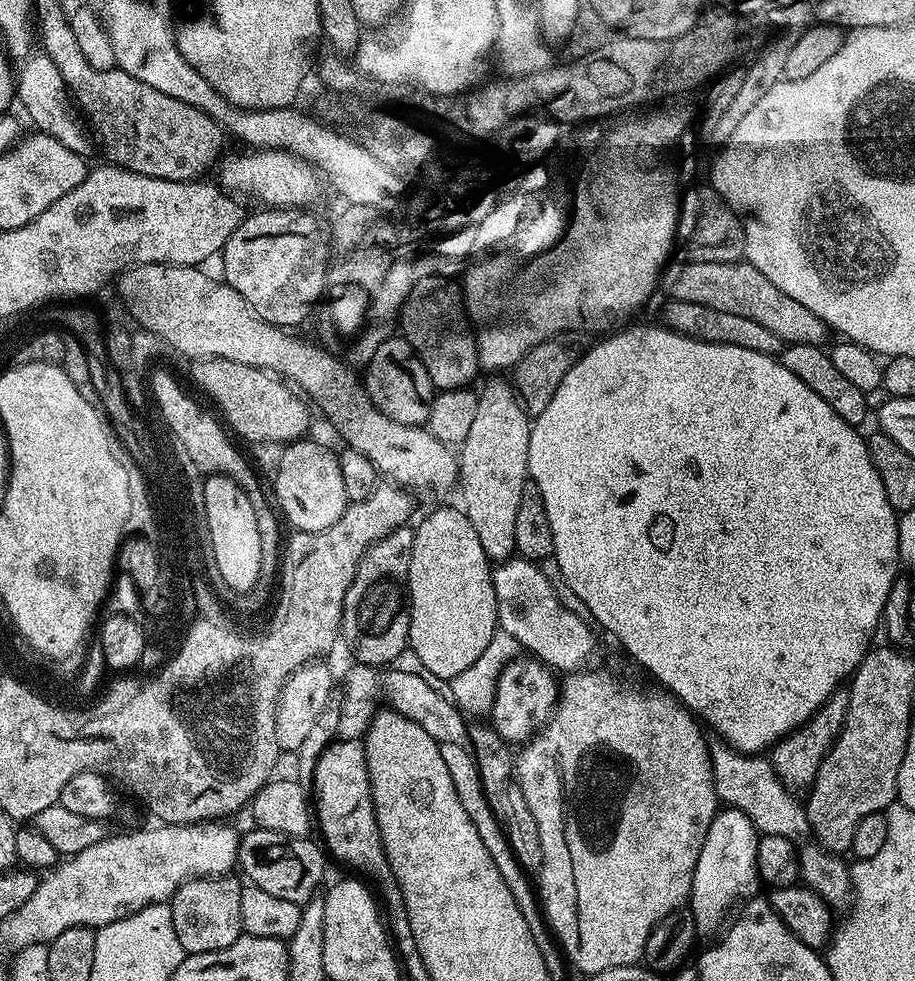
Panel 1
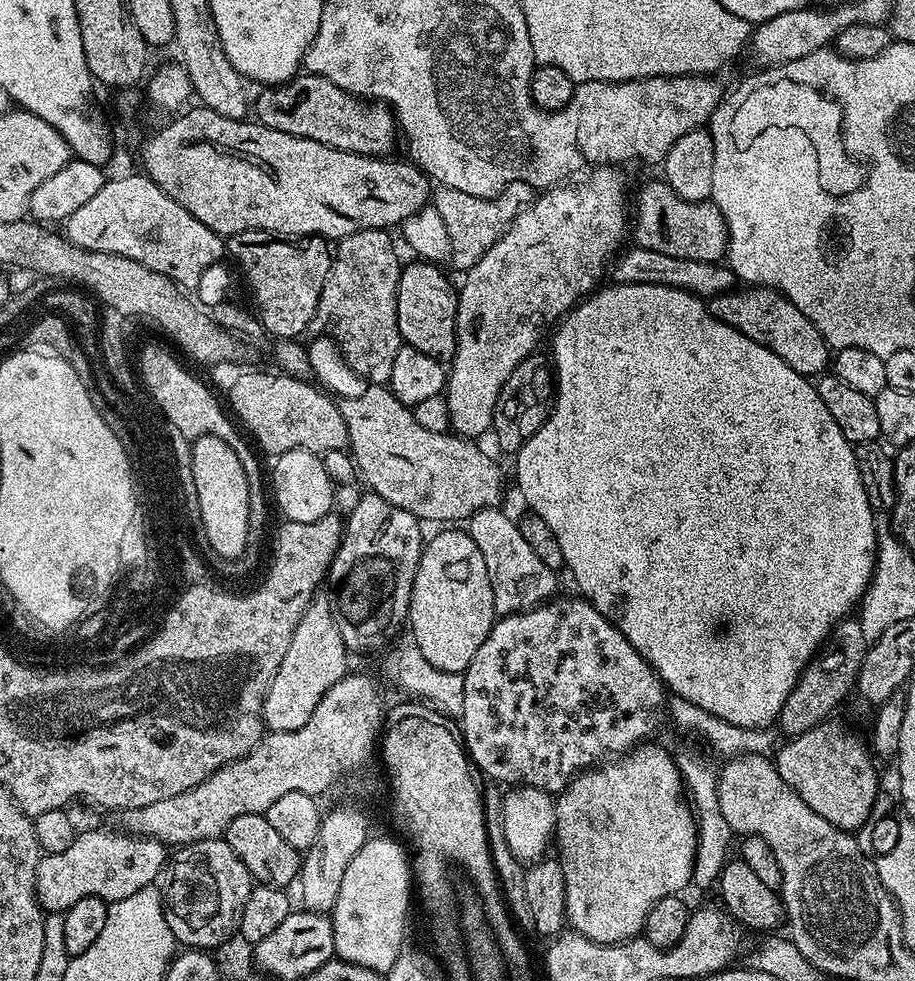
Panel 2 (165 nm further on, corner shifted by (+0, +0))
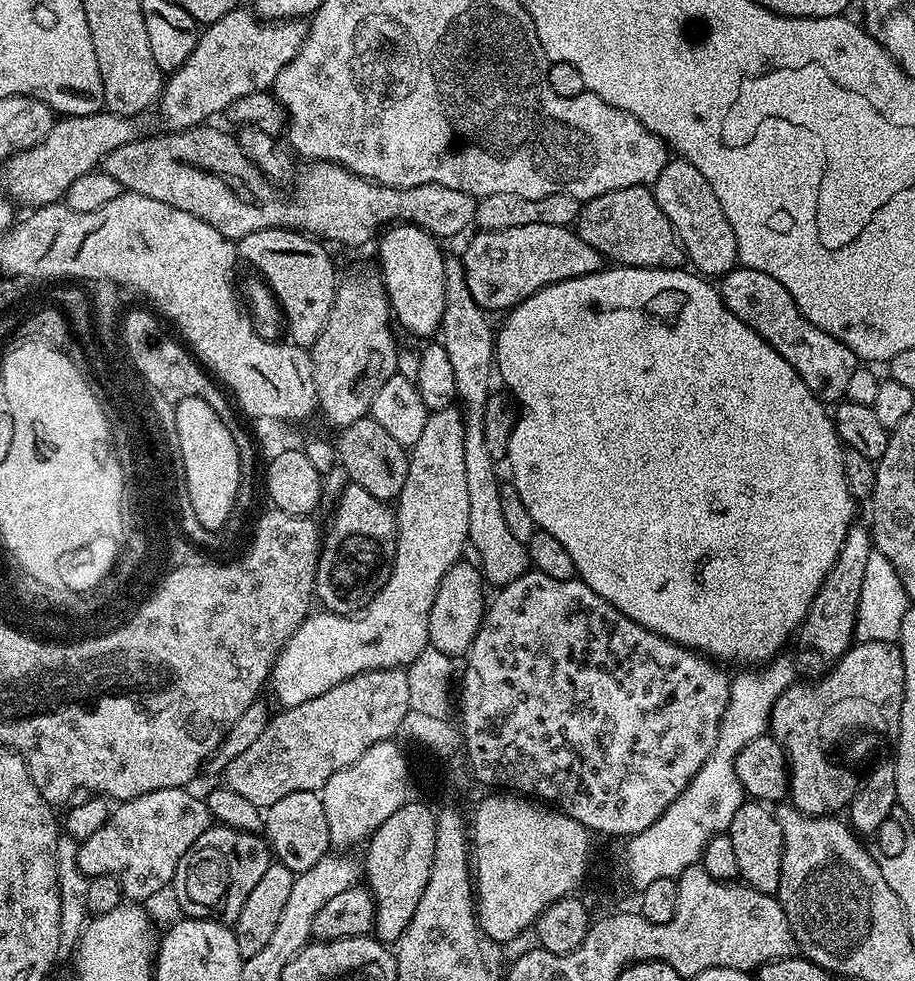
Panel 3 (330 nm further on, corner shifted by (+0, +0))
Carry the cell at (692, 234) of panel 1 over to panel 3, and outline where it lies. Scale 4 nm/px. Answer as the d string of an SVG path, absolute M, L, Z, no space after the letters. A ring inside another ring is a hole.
M635 184L626 186L622 190L610 190L598 198L587 201L581 207L579 216L576 217L574 231L594 250L601 252L613 265L627 266L630 268L678 268L685 263L684 247L676 237L674 226L662 214L656 201L656 195L651 187Z

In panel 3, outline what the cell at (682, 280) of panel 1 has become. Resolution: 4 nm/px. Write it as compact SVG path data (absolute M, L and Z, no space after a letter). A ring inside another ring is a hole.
M531 224L510 226L506 230L485 228L477 233L462 253L464 277L470 298L488 314L511 310L546 286L594 274L606 264L606 257L594 250L594 246L582 242L579 234L568 226Z

